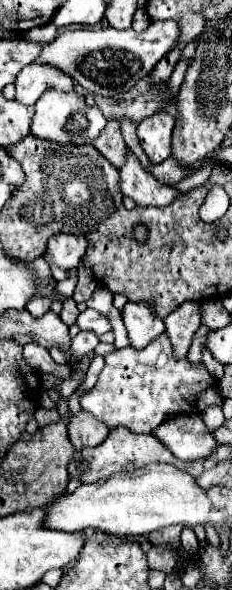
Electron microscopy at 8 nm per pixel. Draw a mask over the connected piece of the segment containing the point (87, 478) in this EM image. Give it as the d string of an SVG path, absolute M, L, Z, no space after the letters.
M119 426L119 428L109 432L109 436L105 438L103 444L95 446L95 448L85 448L81 452L75 452L73 460L69 462L69 474L71 474L71 478L79 478L85 484L93 484L93 482L97 482L101 478L111 478L113 474L119 474L119 472L129 472L129 470L135 470L135 468L143 468L143 466L147 466L151 462L171 462L177 468L187 470L195 478L201 476L201 472L203 472L203 460L183 462L177 456L173 456L173 452L163 442L155 440L155 436L135 434L135 432Z

